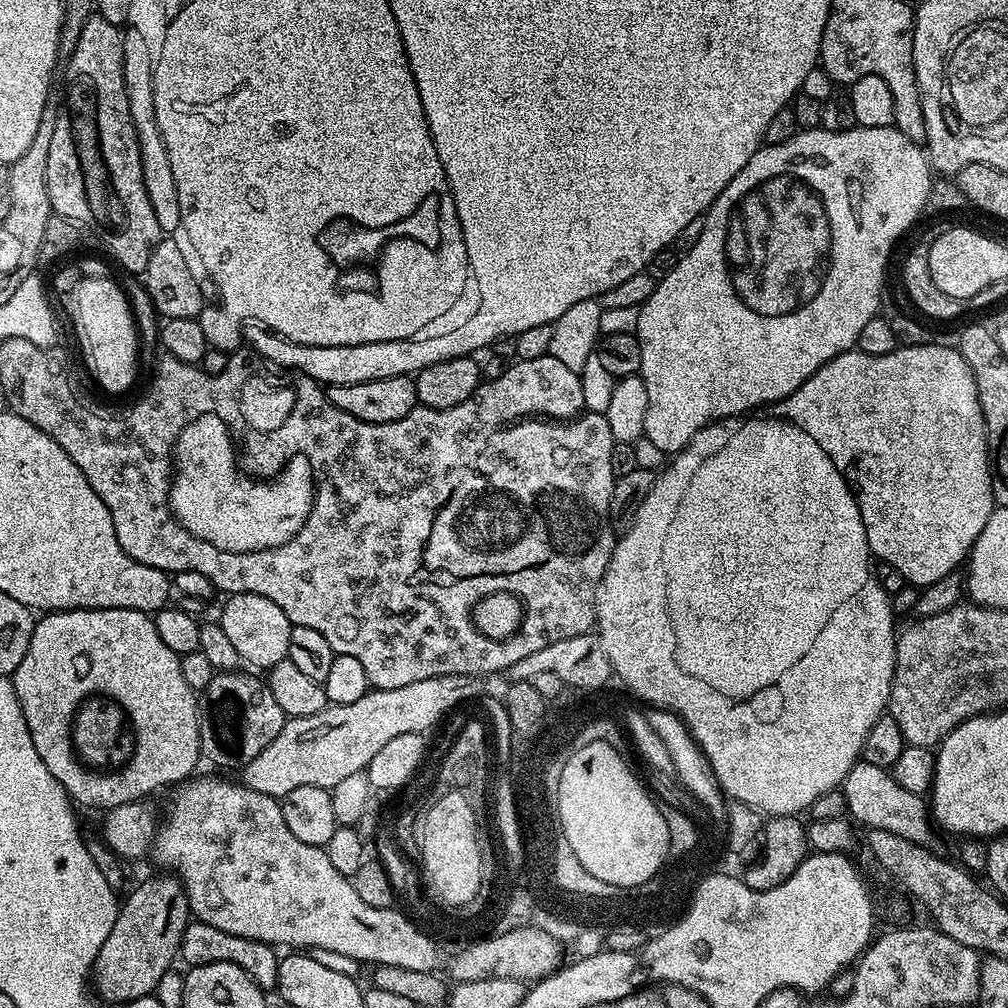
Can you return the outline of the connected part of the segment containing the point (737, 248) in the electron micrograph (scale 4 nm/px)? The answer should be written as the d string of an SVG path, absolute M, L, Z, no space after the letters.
M857 126L850 130L831 132L819 127L806 128L797 133L797 136L780 140L777 144L765 143L754 154L754 158L750 158L750 162L746 162L746 166L734 174L722 194L718 194L718 198L704 213L704 225L702 234L698 234L698 242L677 259L671 270L658 281L654 294L650 294L646 303L639 307L640 317L634 334L642 346L642 366L638 375L645 382L648 399L644 436L660 452L681 452L694 438L694 434L698 434L698 430L713 420L740 418L751 413L748 412L751 408L760 408L775 400L776 403L784 401L823 364L838 354L855 349L858 334L862 334L862 326L881 311L880 291L884 288L884 267L888 264L888 255L896 239L924 212L934 172L925 149L906 138L899 128Z

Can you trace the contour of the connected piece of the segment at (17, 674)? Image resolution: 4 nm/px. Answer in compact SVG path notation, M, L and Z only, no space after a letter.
M75 608L69 612L50 612L41 615L34 626L30 646L26 646L26 654L22 662L18 662L16 671L12 673L10 679L18 702L22 706L30 738L34 738L34 750L38 750L38 758L46 762L46 770L50 770L50 774L58 778L60 785L68 791L69 797L77 805L85 804L88 808L107 810L123 804L133 804L135 800L148 798L151 792L156 792L159 788L171 789L187 781L197 771L196 763L201 763L200 708L197 693L192 692L190 686L186 686L182 678L180 657L174 650L170 650L170 646L166 646L166 642L162 642L162 637L158 635L156 629L156 621L147 612L121 608Z

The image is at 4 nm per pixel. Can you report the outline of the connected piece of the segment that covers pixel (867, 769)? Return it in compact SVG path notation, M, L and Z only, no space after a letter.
M861 758L856 761L850 774L846 774L842 791L847 815L853 821L858 820L867 829L888 830L890 834L898 834L898 838L906 838L914 844L924 846L929 843L927 840L932 836L934 824L930 819L930 808L925 797L910 790L902 790L889 769L870 766L870 762Z

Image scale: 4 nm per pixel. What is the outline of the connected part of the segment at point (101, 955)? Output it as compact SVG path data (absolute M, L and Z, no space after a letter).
M160 875L164 876L152 876L149 880L142 881L125 900L123 897L119 905L114 918L114 930L110 930L106 942L102 942L102 950L98 952L98 958L92 963L90 980L98 996L100 991L101 1001L109 1000L112 1004L124 1006L130 1000L153 995L162 976L172 970L177 963L182 934L190 922L188 895L185 894L184 885L176 875Z

